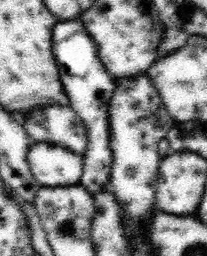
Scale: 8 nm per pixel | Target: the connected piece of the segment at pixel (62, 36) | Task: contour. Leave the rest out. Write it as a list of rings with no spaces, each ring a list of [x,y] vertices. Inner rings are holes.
[[[57,21],[54,28],[54,58],[58,62],[58,74],[62,76],[62,89],[68,95],[69,107],[80,117],[87,132],[88,144],[83,152],[83,175],[81,184],[92,194],[100,192],[110,178],[112,168],[112,151],[108,147],[110,138],[110,123],[108,123],[108,108],[114,88],[115,78],[109,74],[99,59],[98,49],[92,41],[82,21]]]

